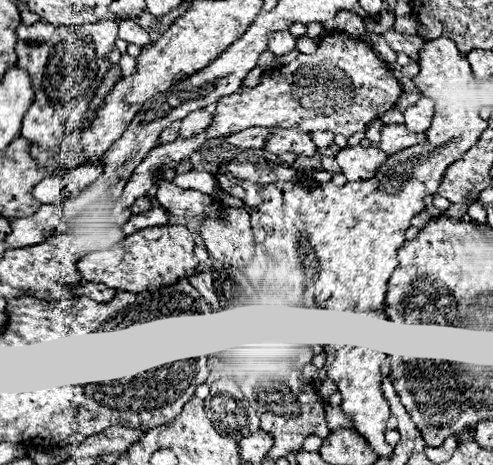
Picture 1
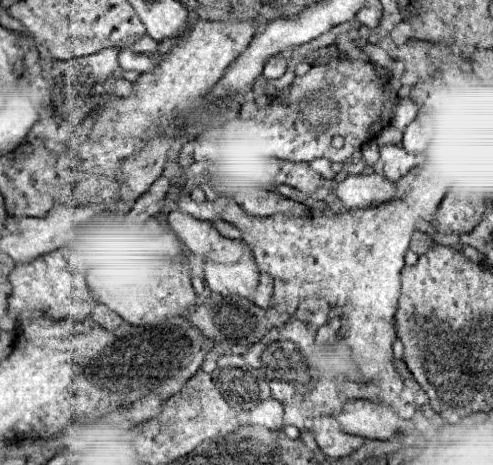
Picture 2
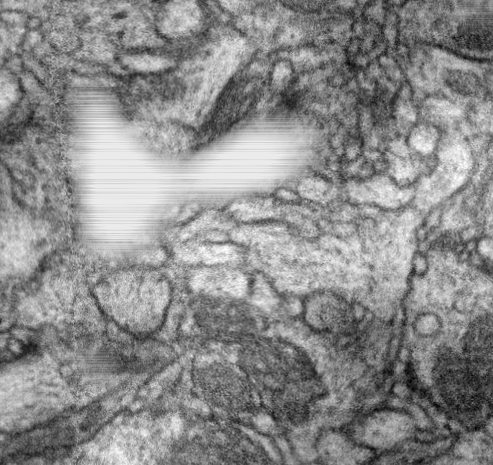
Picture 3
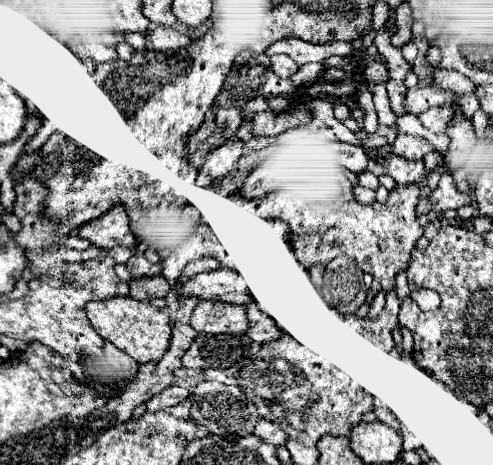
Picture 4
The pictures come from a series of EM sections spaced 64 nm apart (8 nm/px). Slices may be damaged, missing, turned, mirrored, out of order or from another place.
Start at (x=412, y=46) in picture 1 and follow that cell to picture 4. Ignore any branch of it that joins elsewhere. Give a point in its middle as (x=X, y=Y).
(x=484, y=55)

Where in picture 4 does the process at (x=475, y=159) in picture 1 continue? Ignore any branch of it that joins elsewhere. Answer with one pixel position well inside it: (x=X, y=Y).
(x=447, y=197)

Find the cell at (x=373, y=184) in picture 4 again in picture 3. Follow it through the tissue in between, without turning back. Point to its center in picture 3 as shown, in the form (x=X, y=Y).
(x=346, y=209)

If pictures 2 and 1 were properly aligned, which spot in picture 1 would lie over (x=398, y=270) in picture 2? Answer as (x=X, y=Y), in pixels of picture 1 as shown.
(x=397, y=245)

